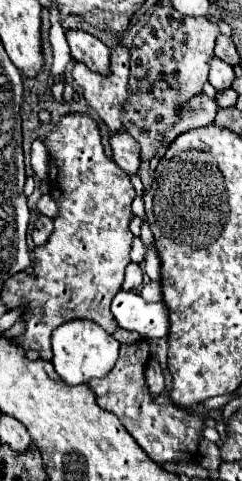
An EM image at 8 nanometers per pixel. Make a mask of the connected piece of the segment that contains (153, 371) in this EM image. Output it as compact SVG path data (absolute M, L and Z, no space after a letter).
M151 358L151 360L147 362L145 376L147 376L149 390L151 390L153 394L163 392L163 388L165 388L165 384L163 384L163 372L161 372L161 366L159 366L159 362L157 362L155 358Z

